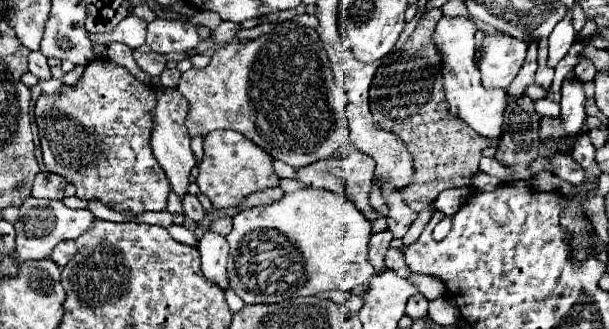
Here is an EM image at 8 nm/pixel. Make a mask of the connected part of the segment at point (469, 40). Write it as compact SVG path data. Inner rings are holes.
M442 16L436 32L434 32L434 42L436 48L440 50L444 58L444 90L446 90L446 100L450 106L450 112L458 114L458 118L466 120L482 138L488 138L492 144L498 144L502 130L504 130L504 110L508 104L506 92L504 90L486 90L480 84L480 70L474 62L476 54L476 24L466 18L448 18Z

